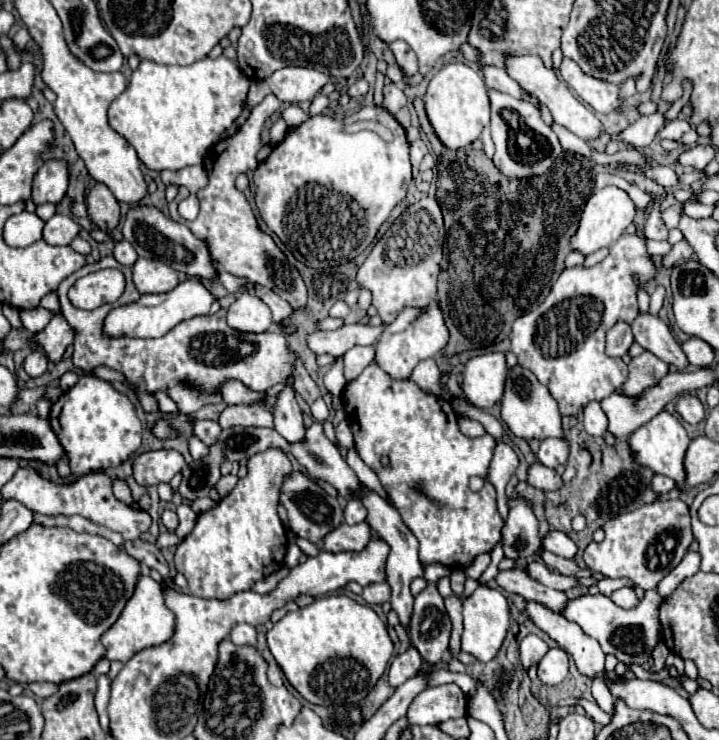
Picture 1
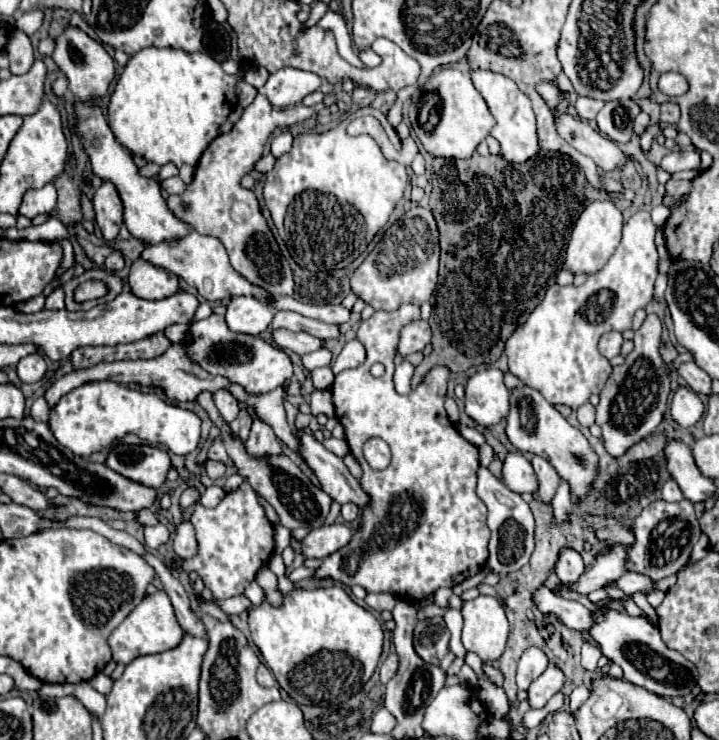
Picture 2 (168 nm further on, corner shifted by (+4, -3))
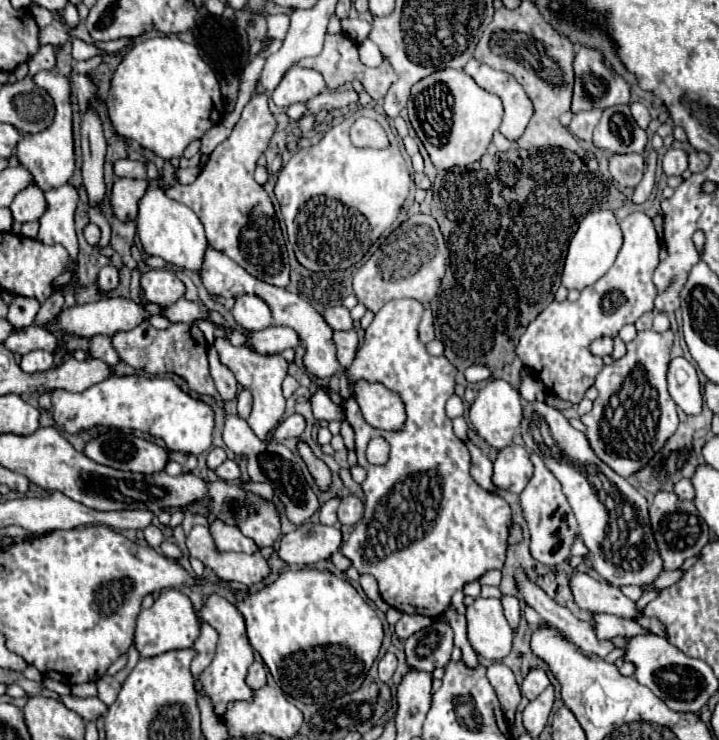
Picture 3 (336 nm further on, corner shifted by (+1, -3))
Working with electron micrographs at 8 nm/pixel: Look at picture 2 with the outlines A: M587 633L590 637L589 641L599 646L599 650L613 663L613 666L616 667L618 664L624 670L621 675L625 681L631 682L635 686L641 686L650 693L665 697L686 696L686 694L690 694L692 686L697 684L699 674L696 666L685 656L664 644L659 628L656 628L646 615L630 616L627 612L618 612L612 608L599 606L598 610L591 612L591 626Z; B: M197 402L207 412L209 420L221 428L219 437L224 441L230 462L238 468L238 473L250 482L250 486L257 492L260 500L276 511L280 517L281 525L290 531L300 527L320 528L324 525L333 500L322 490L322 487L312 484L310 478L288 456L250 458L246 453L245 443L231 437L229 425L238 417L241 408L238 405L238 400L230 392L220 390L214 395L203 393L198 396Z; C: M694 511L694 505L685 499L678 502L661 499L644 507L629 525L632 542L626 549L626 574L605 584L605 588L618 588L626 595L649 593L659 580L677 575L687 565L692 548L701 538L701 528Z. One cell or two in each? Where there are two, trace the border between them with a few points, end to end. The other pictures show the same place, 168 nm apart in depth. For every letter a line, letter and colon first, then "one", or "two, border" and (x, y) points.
A: one
B: two, border (213, 395), (212, 399), (219, 417), (228, 425)
C: two, border (627, 571), (642, 573), (655, 582)

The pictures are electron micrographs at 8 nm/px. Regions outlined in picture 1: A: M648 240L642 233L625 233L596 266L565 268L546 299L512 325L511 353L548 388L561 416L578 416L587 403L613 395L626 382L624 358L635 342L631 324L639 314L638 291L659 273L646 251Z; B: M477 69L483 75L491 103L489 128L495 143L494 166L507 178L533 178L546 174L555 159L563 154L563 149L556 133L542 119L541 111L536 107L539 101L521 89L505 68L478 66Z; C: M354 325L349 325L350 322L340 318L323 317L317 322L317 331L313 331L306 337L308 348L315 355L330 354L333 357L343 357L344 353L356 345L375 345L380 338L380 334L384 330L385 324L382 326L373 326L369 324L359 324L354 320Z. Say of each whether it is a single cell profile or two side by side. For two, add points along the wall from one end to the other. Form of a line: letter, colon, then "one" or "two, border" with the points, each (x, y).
A: two, border (630, 324), (618, 321), (606, 332), (604, 337), (604, 351), (609, 356), (623, 358)
B: two, border (487, 88), (494, 88), (517, 98), (529, 100), (535, 105)
C: two, border (347, 322), (335, 329), (317, 330)

